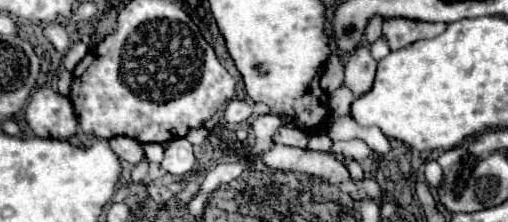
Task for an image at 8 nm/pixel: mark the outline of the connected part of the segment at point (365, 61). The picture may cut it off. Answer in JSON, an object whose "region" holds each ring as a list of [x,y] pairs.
{"region":[[[359,45],[351,51],[347,65],[345,65],[345,85],[359,97],[371,89],[375,79],[377,61],[371,57],[369,45]]]}

